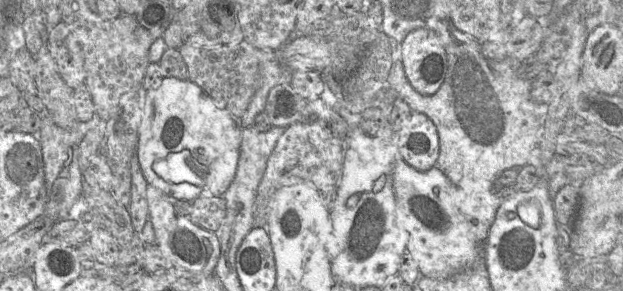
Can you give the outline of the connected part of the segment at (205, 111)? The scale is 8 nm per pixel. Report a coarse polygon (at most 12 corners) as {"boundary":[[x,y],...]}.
{"boundary":[[192,81],[147,90],[136,157],[150,187],[223,196],[239,122]]}

